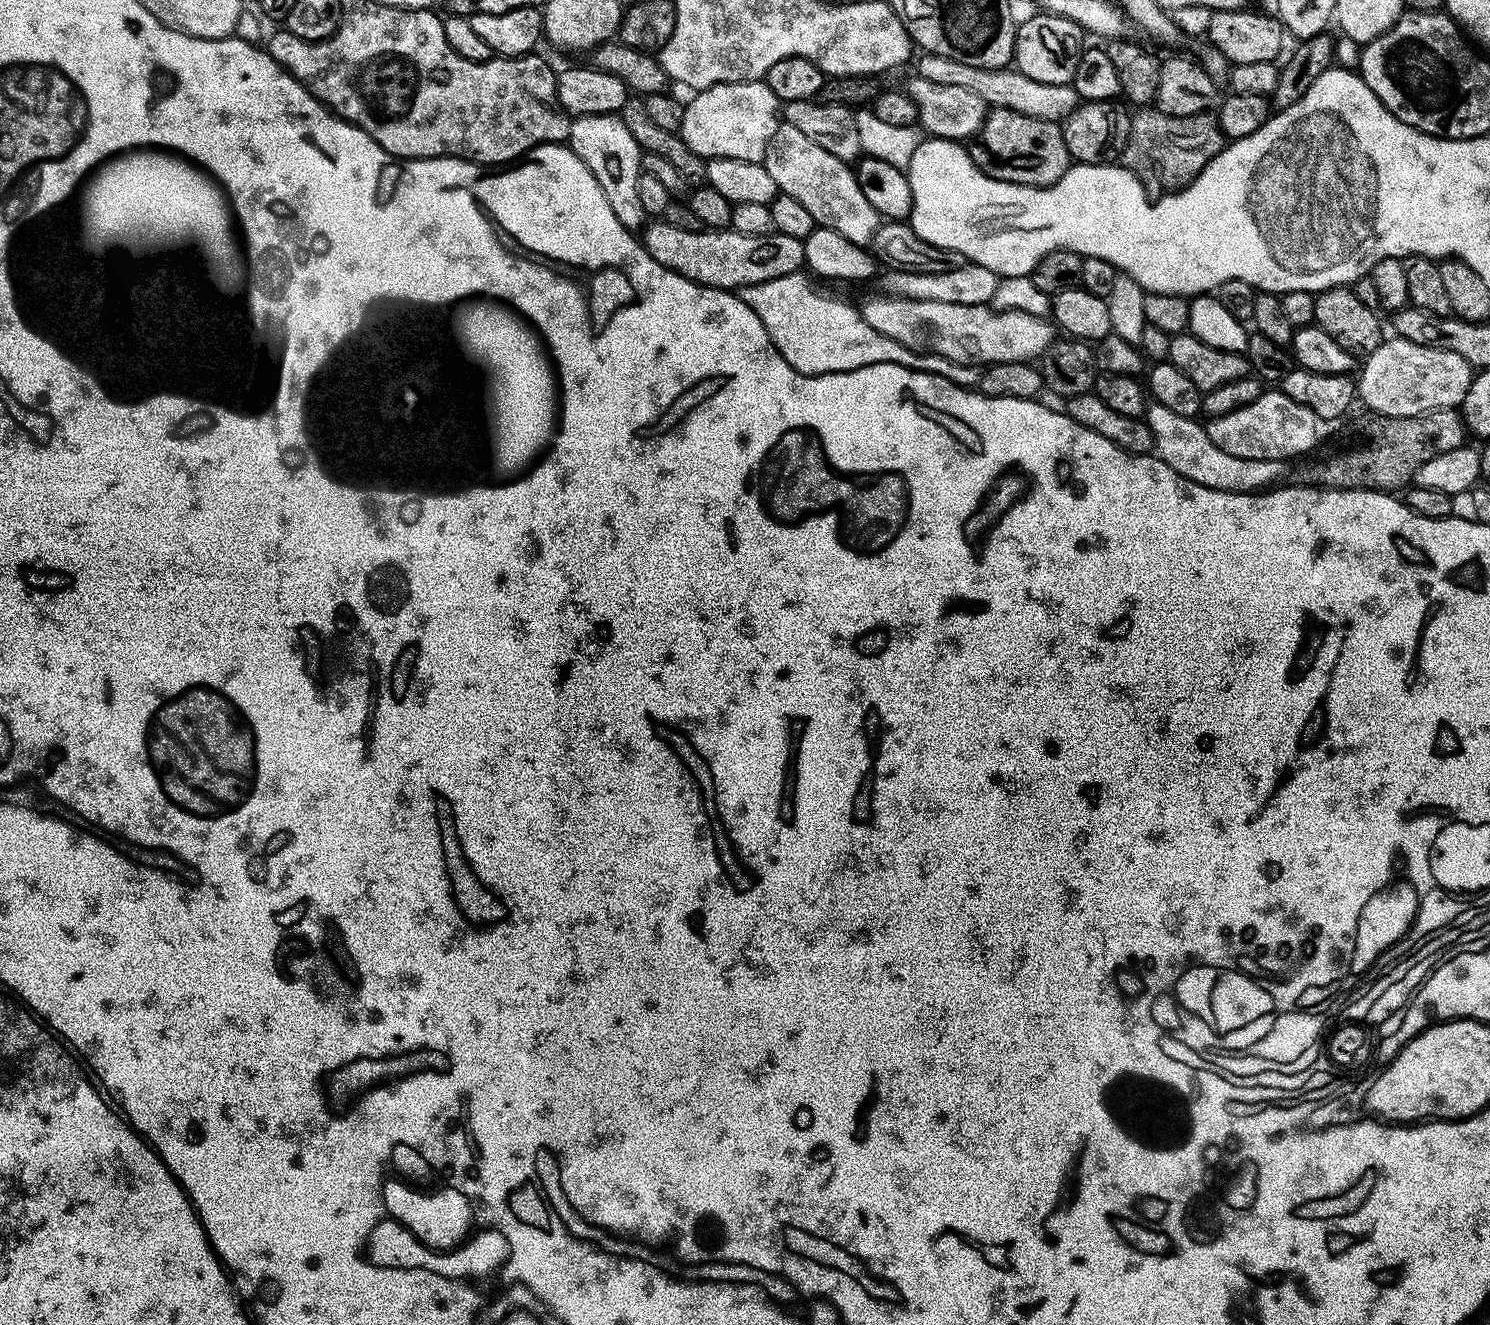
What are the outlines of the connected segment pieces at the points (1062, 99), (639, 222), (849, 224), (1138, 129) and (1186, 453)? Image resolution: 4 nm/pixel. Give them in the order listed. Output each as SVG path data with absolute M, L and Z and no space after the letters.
M924 52L921 60L915 61L915 71L926 82L938 82L938 86L959 86L971 90L982 98L982 102L992 108L1014 110L1018 114L1026 114L1026 118L1042 118L1063 122L1070 113L1082 103L1080 96L1071 84L1053 86L1051 82L1034 82L1034 78L1026 78L1026 74L1016 71L1015 67L998 70L982 70L974 66L966 66L966 62L954 62L954 58L942 58L942 54Z
M619 115L575 117L570 124L570 147L574 154L578 154L578 158L582 158L582 162L586 162L598 186L602 186L602 194L606 202L610 202L614 218L618 218L618 222L622 222L622 226L626 229L643 229L646 217L642 210L642 202L638 199L642 153L638 142L634 142L634 134L626 130Z
M785 122L776 129L774 138L770 138L762 162L766 166L766 170L770 170L770 178L774 178L777 189L783 195L795 198L815 218L819 227L838 230L838 234L842 234L842 238L846 238L855 244L871 245L874 234L880 229L882 217L876 213L874 206L870 206L866 194L862 194L862 190L856 181L856 173L847 163L840 161L829 151L824 150L818 142L806 138L806 135L802 134L797 127Z
M1142 106L1135 109L1131 117L1130 134L1121 152L1120 164L1130 169L1147 187L1156 186L1164 192L1180 191L1223 148L1224 135L1217 115L1211 111L1167 115L1155 107Z
M1155 402L1149 403L1146 419L1154 434L1155 455L1166 462L1170 470L1182 474L1182 478L1190 482L1198 482L1198 486L1223 492L1257 493L1271 489L1283 481L1280 479L1284 476L1285 461L1238 458L1235 454L1226 454L1226 450L1218 450L1218 446L1210 442L1208 429L1203 423L1199 424L1199 419L1174 414L1174 410L1166 410L1166 406Z

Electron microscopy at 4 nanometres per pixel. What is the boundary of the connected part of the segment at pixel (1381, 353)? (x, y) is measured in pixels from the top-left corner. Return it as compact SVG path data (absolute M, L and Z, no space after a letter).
M1385 338L1374 350L1374 354L1363 357L1362 367L1358 375L1358 400L1365 404L1377 417L1417 416L1443 408L1459 409L1466 398L1466 390L1470 390L1474 369L1462 358L1462 354L1454 354L1450 350L1418 346L1414 342L1406 342L1399 338Z

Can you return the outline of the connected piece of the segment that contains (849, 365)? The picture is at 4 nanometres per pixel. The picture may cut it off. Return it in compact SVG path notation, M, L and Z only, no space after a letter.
M790 270L782 278L748 284L738 292L740 300L746 302L746 306L758 314L762 326L766 326L766 334L770 334L770 342L774 342L778 354L782 354L794 370L807 376L821 376L831 372L853 372L862 366L897 364L915 372L941 376L961 386L979 385L979 367L950 362L950 358L935 356L933 352L915 352L894 342L894 338L886 338L886 334L878 334L878 330L864 320L857 305L855 308L819 292L812 285L813 277L801 272Z

